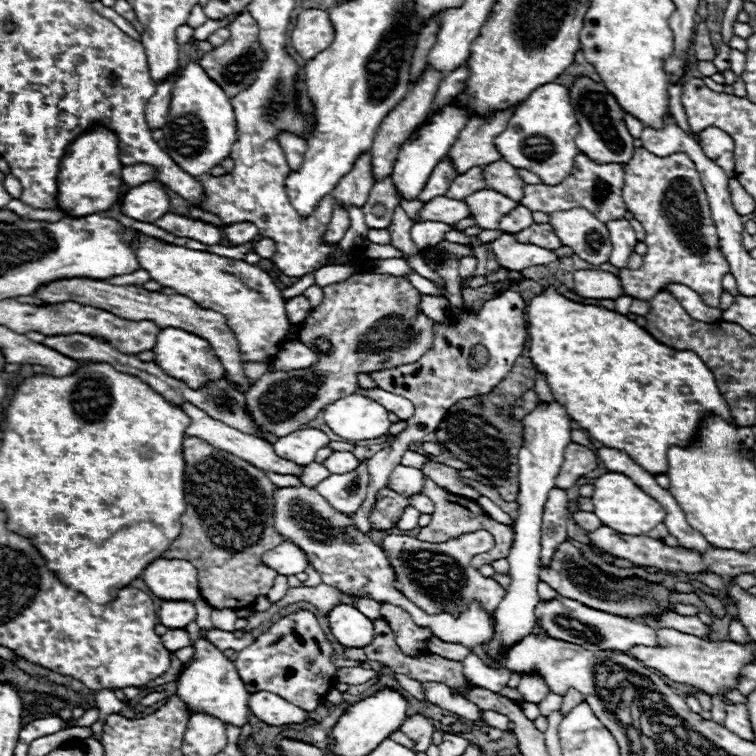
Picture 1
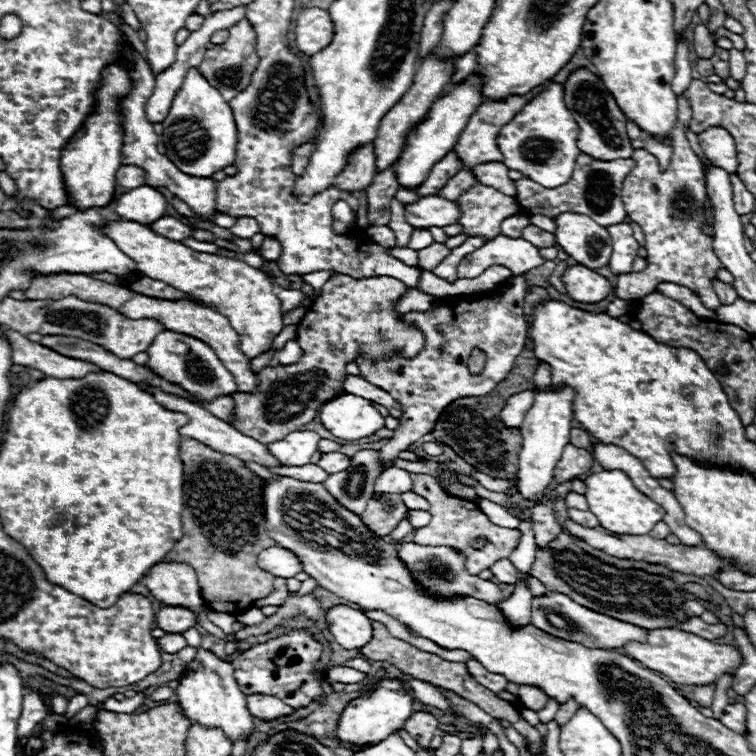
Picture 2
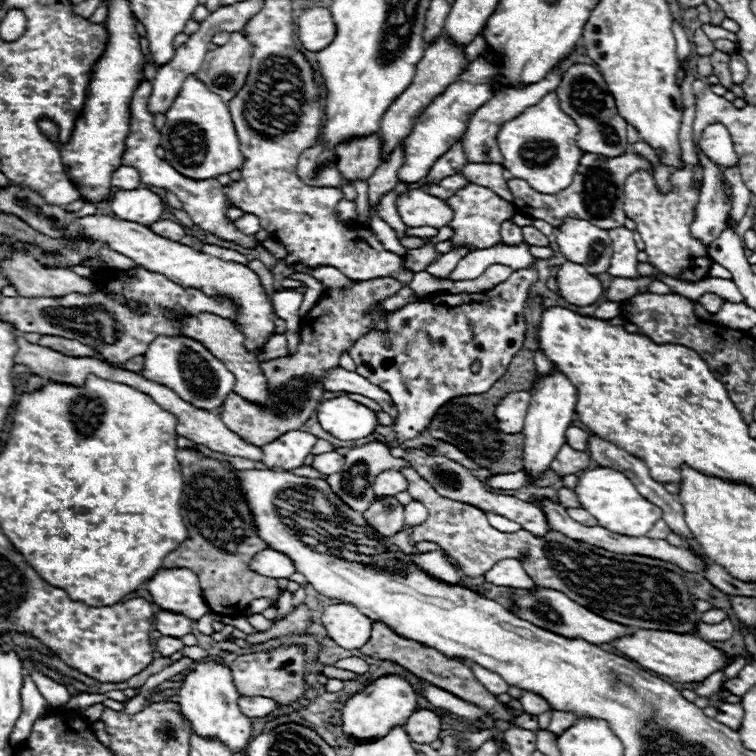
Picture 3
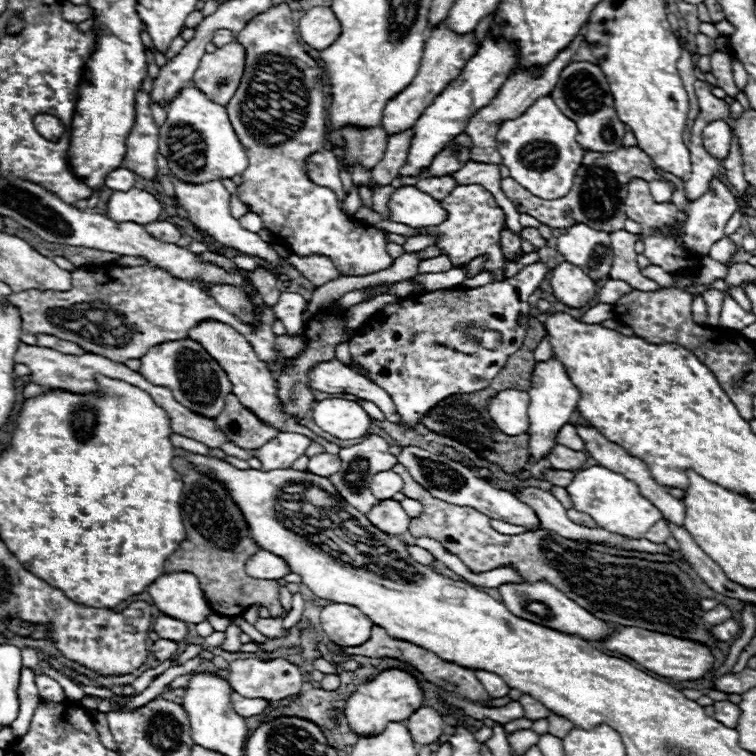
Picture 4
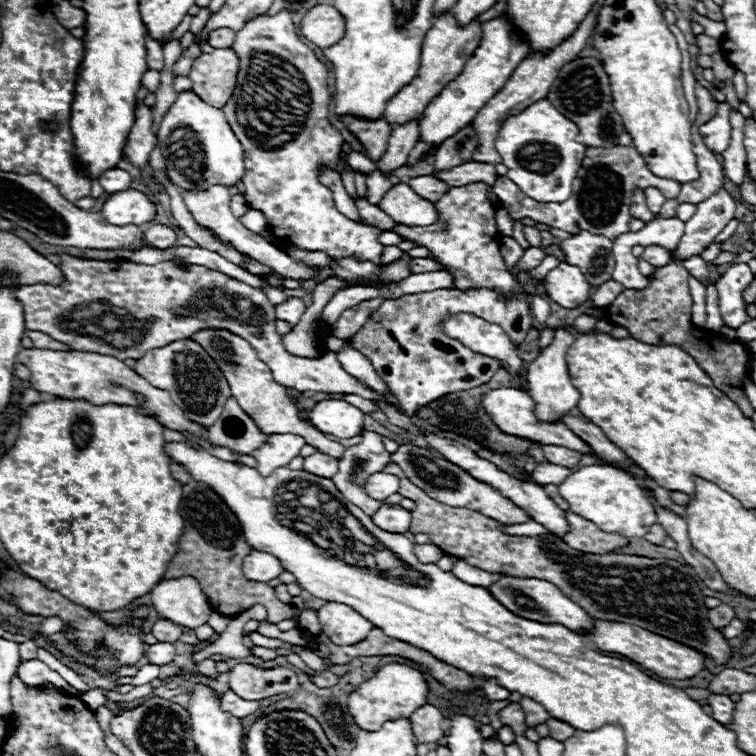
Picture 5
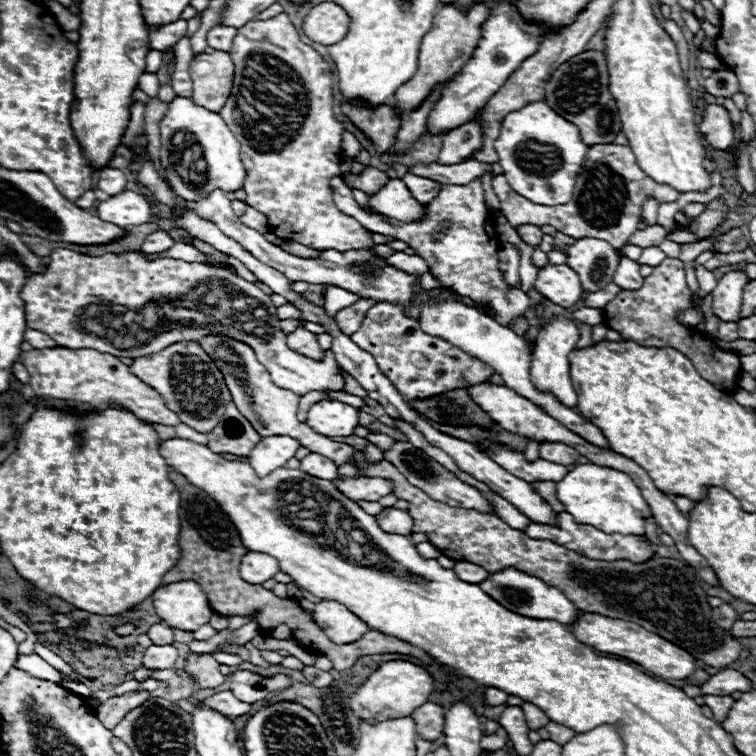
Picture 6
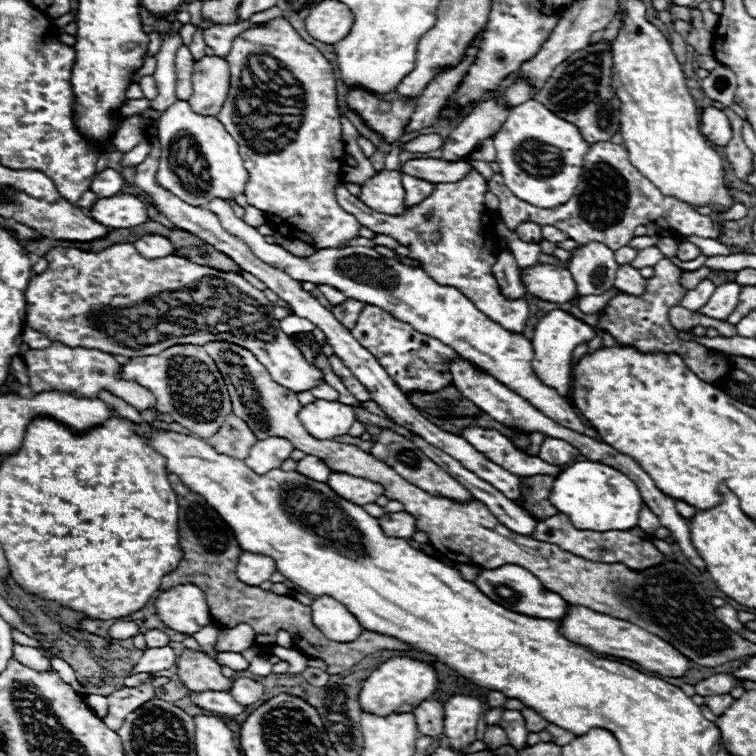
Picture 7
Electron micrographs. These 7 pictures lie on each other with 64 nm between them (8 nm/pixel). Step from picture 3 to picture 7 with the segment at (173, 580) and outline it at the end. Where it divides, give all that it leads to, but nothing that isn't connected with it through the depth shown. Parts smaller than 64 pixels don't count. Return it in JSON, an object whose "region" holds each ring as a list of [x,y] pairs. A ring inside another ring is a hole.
{"region":[[[180,584],[160,592],[156,596],[156,612],[166,628],[188,636],[212,622],[204,592],[194,584]]]}

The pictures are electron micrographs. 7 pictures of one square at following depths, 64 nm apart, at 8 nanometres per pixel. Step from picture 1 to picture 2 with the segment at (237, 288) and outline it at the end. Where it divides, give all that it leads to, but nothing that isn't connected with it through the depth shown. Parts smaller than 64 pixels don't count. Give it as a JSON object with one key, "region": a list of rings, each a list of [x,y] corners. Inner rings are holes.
{"region":[[[106,220],[102,226],[102,232],[110,238],[116,240],[118,248],[136,260],[136,270],[172,284],[174,288],[198,296],[204,302],[208,302],[214,310],[220,310],[224,316],[228,316],[232,328],[240,334],[240,344],[242,352],[248,358],[258,356],[260,352],[268,350],[274,336],[280,334],[282,330],[282,312],[280,312],[280,302],[274,294],[274,286],[268,280],[268,276],[246,262],[232,260],[232,258],[222,258],[206,252],[196,252],[180,242],[172,242],[156,232],[152,232],[148,226],[142,226],[138,222],[116,222],[116,220]]]}

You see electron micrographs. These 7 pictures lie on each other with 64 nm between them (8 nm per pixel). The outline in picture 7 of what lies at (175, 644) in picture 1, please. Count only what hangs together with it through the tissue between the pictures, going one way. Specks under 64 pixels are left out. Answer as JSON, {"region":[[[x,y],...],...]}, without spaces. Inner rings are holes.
{"region":[[[150,648],[134,666],[134,672],[160,672],[172,668],[176,662],[176,654],[172,648]]]}

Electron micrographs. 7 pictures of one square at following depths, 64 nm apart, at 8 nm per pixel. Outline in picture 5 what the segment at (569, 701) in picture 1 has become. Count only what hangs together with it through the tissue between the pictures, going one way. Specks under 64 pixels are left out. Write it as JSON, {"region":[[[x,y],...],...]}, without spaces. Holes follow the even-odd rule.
{"region":[[[548,718],[548,720],[546,720],[546,726],[550,728],[550,736],[552,736],[554,740],[558,740],[558,742],[564,742],[564,740],[568,740],[568,738],[574,734],[574,728],[572,728],[570,724],[560,722],[560,720],[556,720],[556,718]]]}

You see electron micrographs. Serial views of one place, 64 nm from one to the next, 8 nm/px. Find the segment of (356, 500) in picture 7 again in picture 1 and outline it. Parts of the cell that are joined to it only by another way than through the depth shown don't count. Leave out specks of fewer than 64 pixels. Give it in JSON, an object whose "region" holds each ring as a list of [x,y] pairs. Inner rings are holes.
{"region":[[[396,466],[392,470],[392,476],[388,476],[388,484],[386,488],[392,488],[394,492],[400,492],[402,496],[410,496],[410,494],[420,494],[422,490],[422,482],[424,482],[424,474],[412,466]]]}

